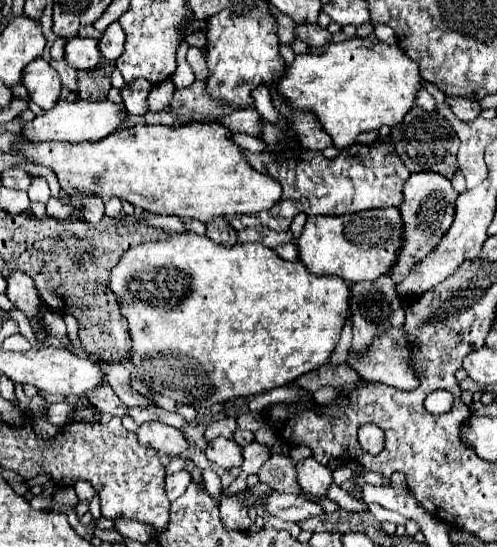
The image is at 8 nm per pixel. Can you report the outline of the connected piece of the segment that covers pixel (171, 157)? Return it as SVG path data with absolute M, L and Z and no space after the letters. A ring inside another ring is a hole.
M192 121L192 123L184 123L184 125L174 125L174 127L168 127L168 125L128 125L120 131L114 131L110 137L104 137L102 141L84 141L84 143L20 143L16 145L20 149L22 155L26 155L32 163L40 163L48 169L52 169L60 181L60 185L74 197L78 197L78 193L98 193L104 201L108 201L110 197L118 197L118 199L126 199L130 201L134 207L140 207L144 211L150 211L150 213L158 213L158 215L180 215L180 217L188 217L188 219L200 219L200 221L208 221L216 215L236 215L236 213L258 213L258 211L264 211L264 209L270 209L278 197L282 195L282 185L278 185L278 181L274 181L274 177L266 177L264 173L258 173L256 169L250 169L250 165L246 165L246 157L244 157L244 149L234 143L232 139L232 133L228 127L220 125L220 123L198 123L198 121ZM96 177L102 179L100 185L96 185Z

